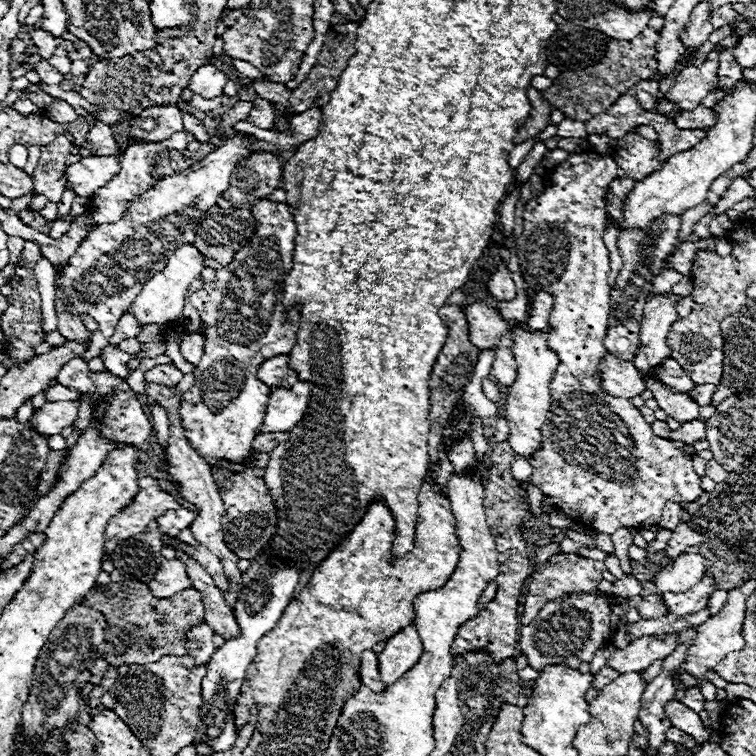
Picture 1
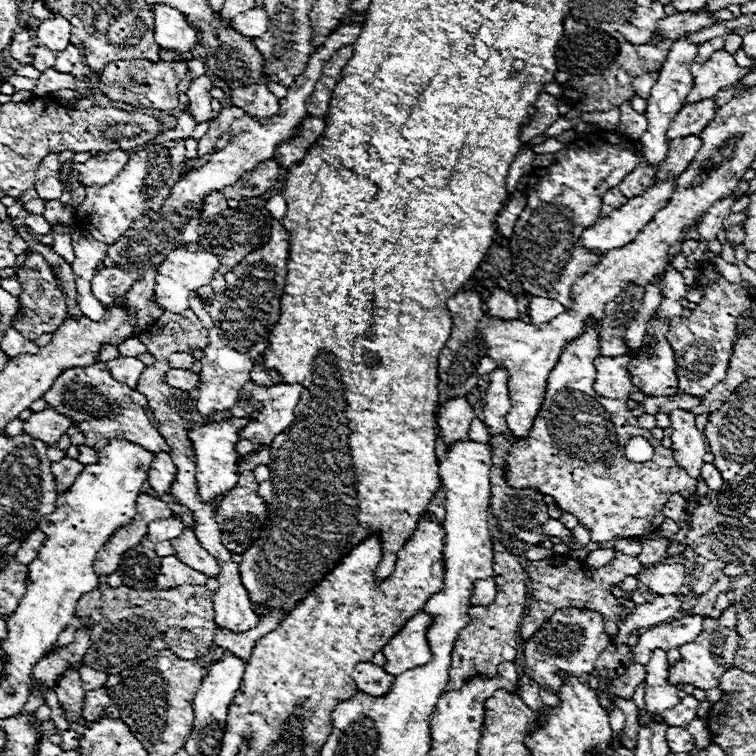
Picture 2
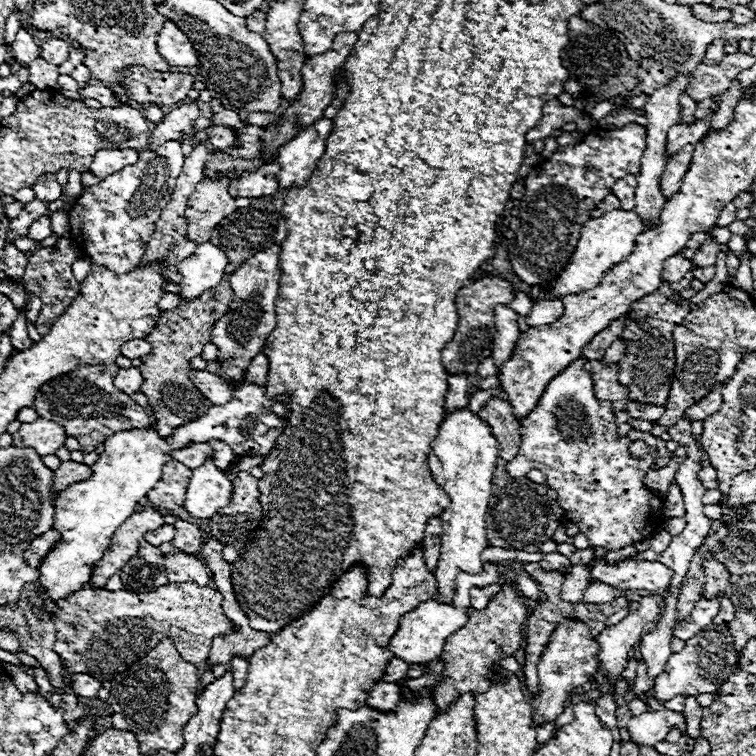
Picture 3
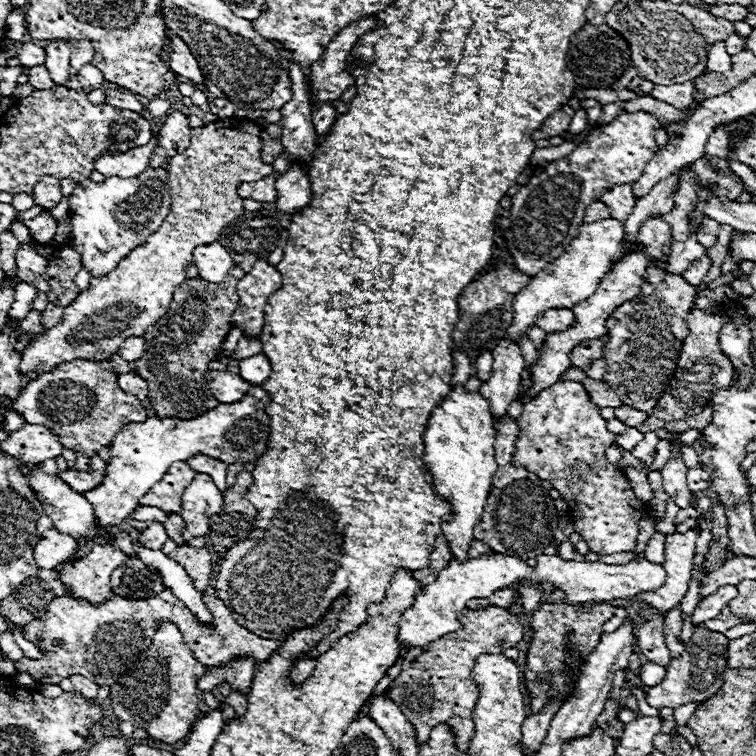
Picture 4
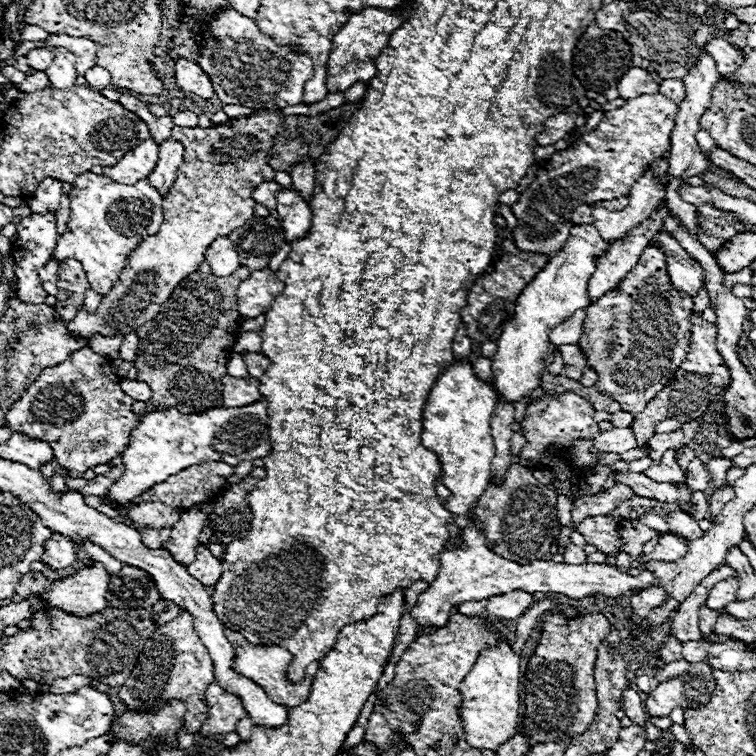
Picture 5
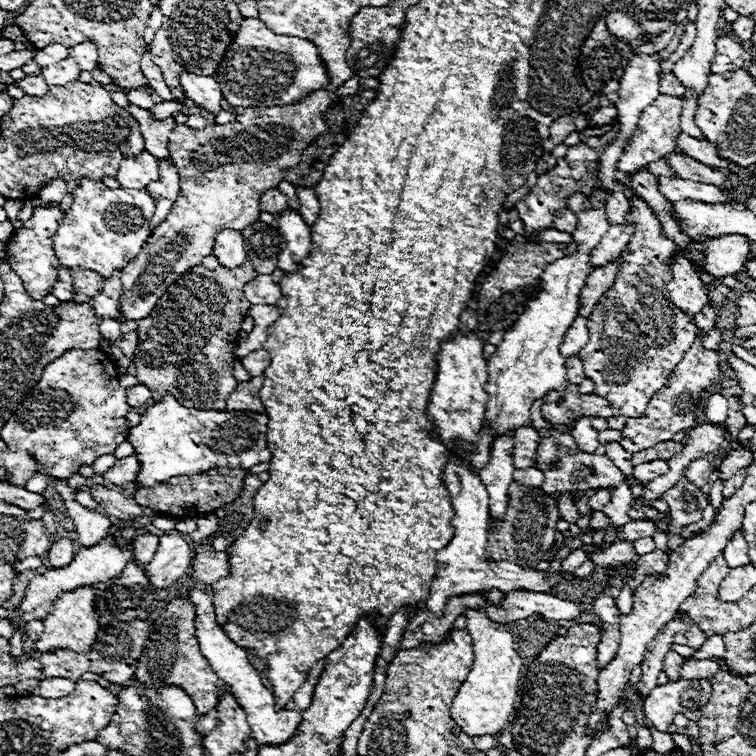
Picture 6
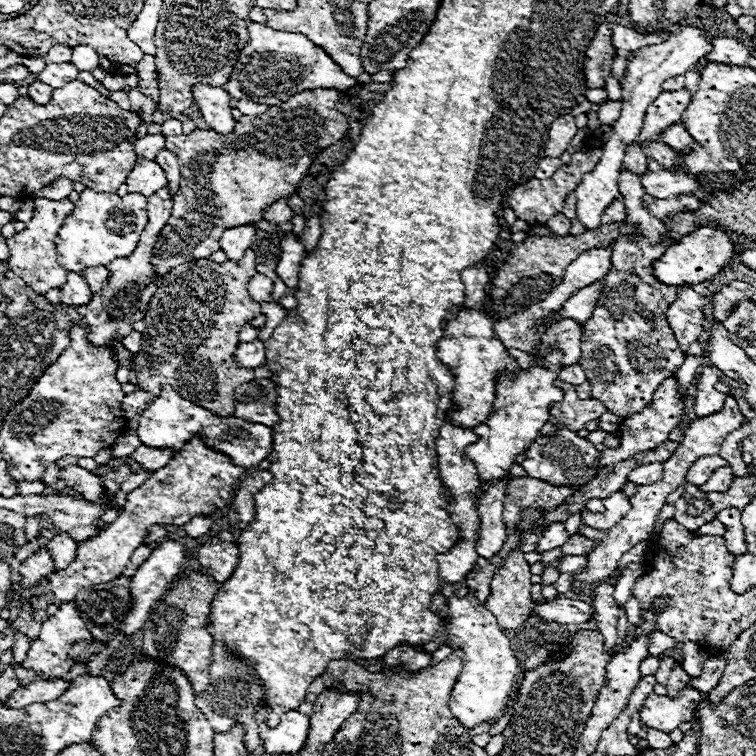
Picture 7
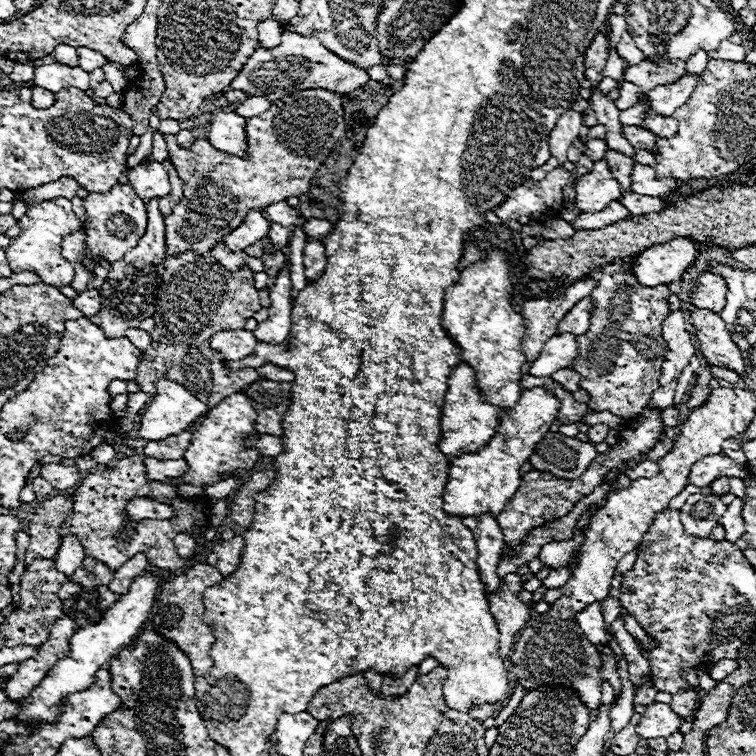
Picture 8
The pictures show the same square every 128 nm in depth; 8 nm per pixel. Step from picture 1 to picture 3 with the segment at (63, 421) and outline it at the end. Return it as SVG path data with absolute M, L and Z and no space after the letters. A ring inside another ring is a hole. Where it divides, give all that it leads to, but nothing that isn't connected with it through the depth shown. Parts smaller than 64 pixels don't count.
M38 418L36 422L30 424L22 424L20 430L14 432L12 436L14 446L32 446L40 456L54 454L60 446L64 446L66 440L64 426L44 418Z

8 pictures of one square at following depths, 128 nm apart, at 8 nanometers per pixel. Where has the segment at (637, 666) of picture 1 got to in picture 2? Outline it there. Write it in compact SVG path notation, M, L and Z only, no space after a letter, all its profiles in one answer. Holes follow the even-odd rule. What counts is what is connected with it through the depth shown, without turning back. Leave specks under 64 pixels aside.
M690 616L690 618L678 618L670 624L656 626L642 632L638 644L630 648L632 664L646 666L656 648L662 648L664 652L668 652L672 648L680 648L682 644L696 640L696 636L702 630L702 624L704 624L702 616Z

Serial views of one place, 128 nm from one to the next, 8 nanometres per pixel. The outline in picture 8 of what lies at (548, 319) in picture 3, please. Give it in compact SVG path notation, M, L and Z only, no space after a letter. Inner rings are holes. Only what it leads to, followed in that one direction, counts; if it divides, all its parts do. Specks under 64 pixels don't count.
M556 334L548 344L544 344L540 356L532 362L532 376L552 376L558 370L566 370L572 366L572 360L578 356L578 342L572 334Z

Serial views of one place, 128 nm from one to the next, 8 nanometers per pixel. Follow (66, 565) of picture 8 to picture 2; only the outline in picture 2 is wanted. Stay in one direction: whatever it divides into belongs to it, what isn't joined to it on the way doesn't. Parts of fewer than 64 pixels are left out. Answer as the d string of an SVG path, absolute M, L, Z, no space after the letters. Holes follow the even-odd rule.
M40 530L32 532L32 536L18 548L18 552L16 552L16 560L18 560L20 564L28 566L28 564L36 558L36 554L38 554L40 546L44 544L44 540L46 540L46 534L44 534L44 532L40 532Z

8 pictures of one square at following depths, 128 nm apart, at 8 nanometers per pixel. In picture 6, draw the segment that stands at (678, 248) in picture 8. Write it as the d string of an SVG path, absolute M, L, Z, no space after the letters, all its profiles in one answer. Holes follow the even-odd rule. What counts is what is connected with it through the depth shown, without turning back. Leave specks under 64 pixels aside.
M728 234L708 242L698 242L698 248L706 254L704 270L716 278L740 272L750 258L750 242L742 234Z

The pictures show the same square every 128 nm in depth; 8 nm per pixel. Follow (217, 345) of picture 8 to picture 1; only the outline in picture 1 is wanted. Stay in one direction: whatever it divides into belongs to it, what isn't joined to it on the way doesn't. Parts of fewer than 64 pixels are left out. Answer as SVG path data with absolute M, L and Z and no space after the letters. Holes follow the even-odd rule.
M288 355L274 356L268 359L259 368L258 376L266 384L270 384L270 388L274 388L274 386L290 388L292 384L298 382L298 372L288 366ZM272 382L276 382L276 384L272 384Z

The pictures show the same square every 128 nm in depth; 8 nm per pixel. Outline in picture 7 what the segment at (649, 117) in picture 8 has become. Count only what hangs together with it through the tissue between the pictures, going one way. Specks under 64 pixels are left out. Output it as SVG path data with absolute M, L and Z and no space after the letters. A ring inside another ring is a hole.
M680 124L670 126L662 134L662 142L668 144L670 148L674 148L674 150L688 150L688 148L692 148L692 136L688 136L688 132Z

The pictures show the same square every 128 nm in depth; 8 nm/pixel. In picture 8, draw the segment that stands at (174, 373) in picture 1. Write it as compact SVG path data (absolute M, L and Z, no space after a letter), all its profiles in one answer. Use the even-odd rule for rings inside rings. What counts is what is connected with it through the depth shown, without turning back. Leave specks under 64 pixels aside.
M258 380L246 388L252 406L256 408L256 432L282 436L282 418L290 406L290 384Z

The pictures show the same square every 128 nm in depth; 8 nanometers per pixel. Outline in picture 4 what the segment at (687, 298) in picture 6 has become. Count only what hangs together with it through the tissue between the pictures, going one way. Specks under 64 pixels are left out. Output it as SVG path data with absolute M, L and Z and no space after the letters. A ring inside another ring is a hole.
M652 216L640 228L640 242L652 252L656 258L662 256L660 246L671 238L671 227L662 216ZM700 256L700 260L694 260L682 276L688 280L688 284L698 286L698 284L702 284L702 280L704 280L706 272L710 270L710 266L712 266L712 260L708 256Z

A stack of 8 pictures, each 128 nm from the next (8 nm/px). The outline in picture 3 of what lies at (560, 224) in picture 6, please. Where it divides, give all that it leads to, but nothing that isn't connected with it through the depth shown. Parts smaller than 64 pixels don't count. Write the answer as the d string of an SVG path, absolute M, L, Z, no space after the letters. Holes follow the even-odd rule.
M608 194L608 196L598 204L598 208L592 212L592 218L600 218L600 216L604 216L606 212L618 210L618 208L620 208L620 200L616 200L612 194Z

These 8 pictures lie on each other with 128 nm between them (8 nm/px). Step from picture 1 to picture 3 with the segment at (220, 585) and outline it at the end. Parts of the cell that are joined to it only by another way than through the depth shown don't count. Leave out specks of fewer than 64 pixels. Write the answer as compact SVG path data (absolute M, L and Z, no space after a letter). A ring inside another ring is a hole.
M178 520L174 526L176 526L176 536L172 540L174 548L180 552L188 552L192 556L198 556L202 542L204 542L202 530L196 524L186 522L186 520Z

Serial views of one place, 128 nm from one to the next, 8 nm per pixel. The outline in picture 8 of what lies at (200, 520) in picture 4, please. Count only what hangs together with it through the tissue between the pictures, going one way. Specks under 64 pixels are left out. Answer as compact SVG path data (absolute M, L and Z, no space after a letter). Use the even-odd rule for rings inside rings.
M144 572L142 576L136 576L136 580L130 584L128 592L106 612L104 620L100 620L98 624L80 626L80 630L72 634L68 658L60 660L56 664L56 668L52 668L48 672L48 676L42 680L42 684L36 690L32 690L32 694L28 698L24 698L24 706L18 714L18 718L20 720L40 718L42 722L56 720L58 702L72 692L80 692L80 690L88 688L94 682L96 670L100 670L100 666L104 666L108 660L112 660L118 654L118 650L122 650L122 646L128 646L136 638L136 634L142 630L144 622L150 616L152 604L156 600L158 582L160 582L160 578L154 576L152 572Z

